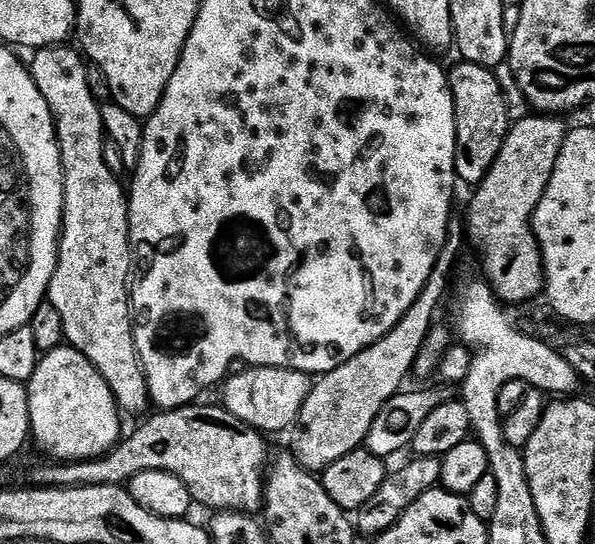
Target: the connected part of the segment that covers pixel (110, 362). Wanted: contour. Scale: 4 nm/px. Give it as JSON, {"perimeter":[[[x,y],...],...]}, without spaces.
{"perimeter":[[[62,44],[60,46],[47,46],[32,55],[31,73],[39,92],[43,92],[43,100],[47,100],[47,108],[51,110],[53,124],[57,129],[57,143],[61,149],[61,167],[65,173],[65,214],[61,217],[61,244],[57,248],[57,267],[51,276],[51,284],[47,295],[48,302],[59,312],[63,320],[63,332],[65,342],[77,349],[95,366],[99,375],[103,376],[107,384],[110,385],[111,392],[120,409],[126,415],[144,415],[145,409],[150,409],[149,389],[145,380],[145,372],[141,369],[141,357],[137,355],[137,339],[133,336],[133,316],[131,313],[131,273],[129,274],[129,262],[131,266],[131,247],[129,244],[129,200],[126,187],[120,186],[118,175],[113,174],[107,164],[104,163],[104,144],[107,141],[104,125],[101,123],[101,106],[95,96],[92,95],[91,88],[88,87],[87,62],[76,49],[72,50],[72,45]]]}

